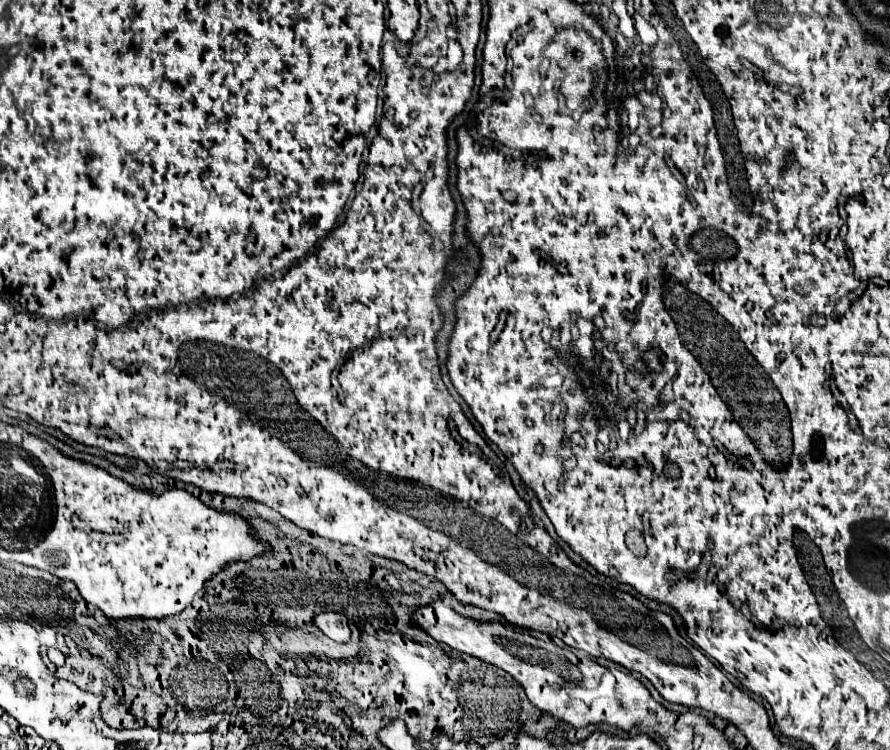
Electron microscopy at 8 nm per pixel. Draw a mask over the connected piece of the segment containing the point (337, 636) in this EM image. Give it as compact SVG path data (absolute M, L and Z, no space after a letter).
M319 612L313 616L313 624L330 639L345 643L351 637L351 630L345 615L339 612Z

